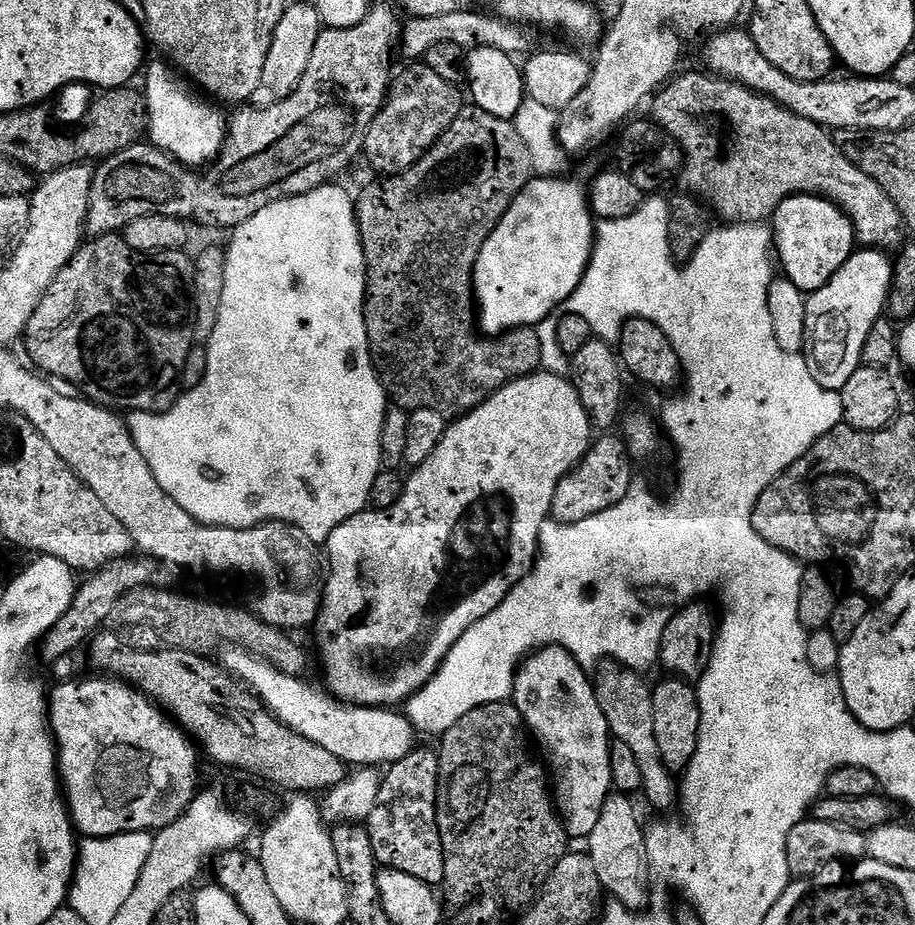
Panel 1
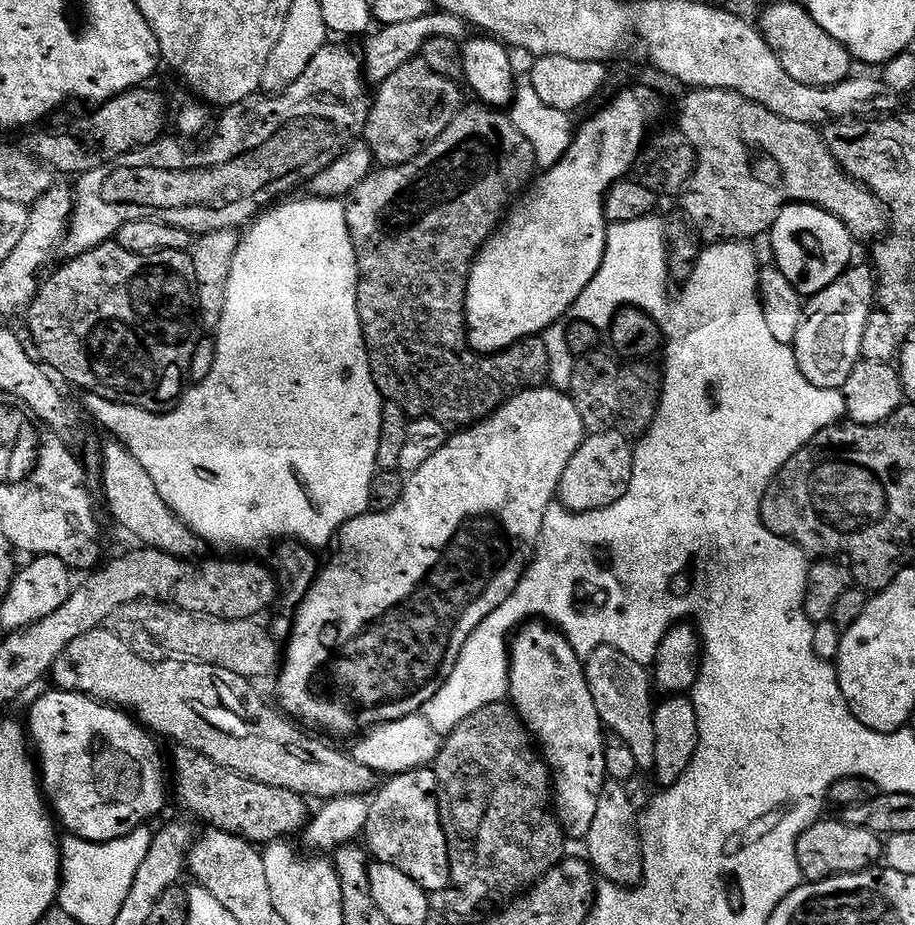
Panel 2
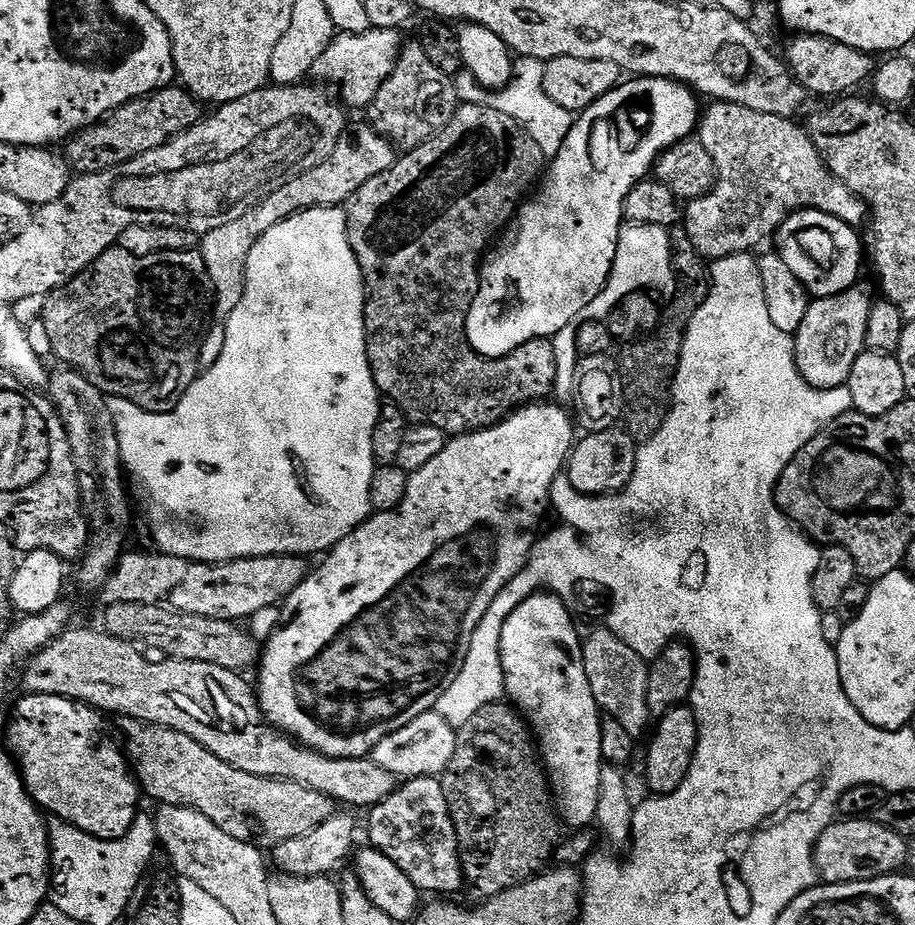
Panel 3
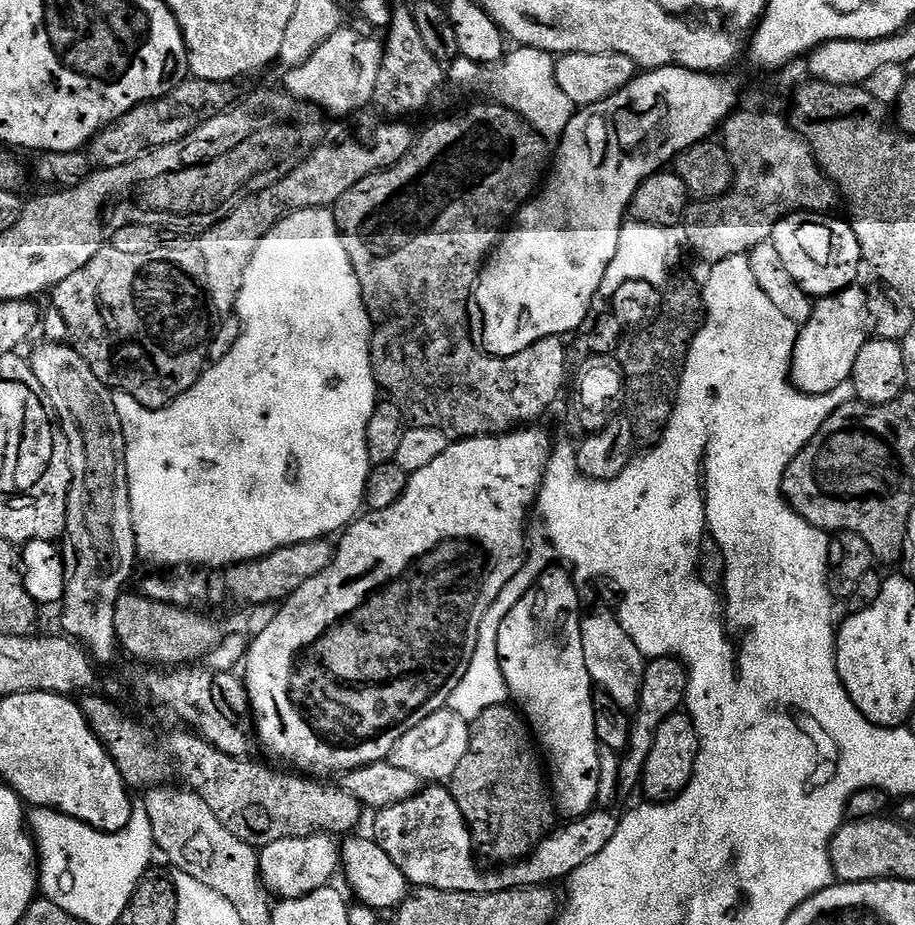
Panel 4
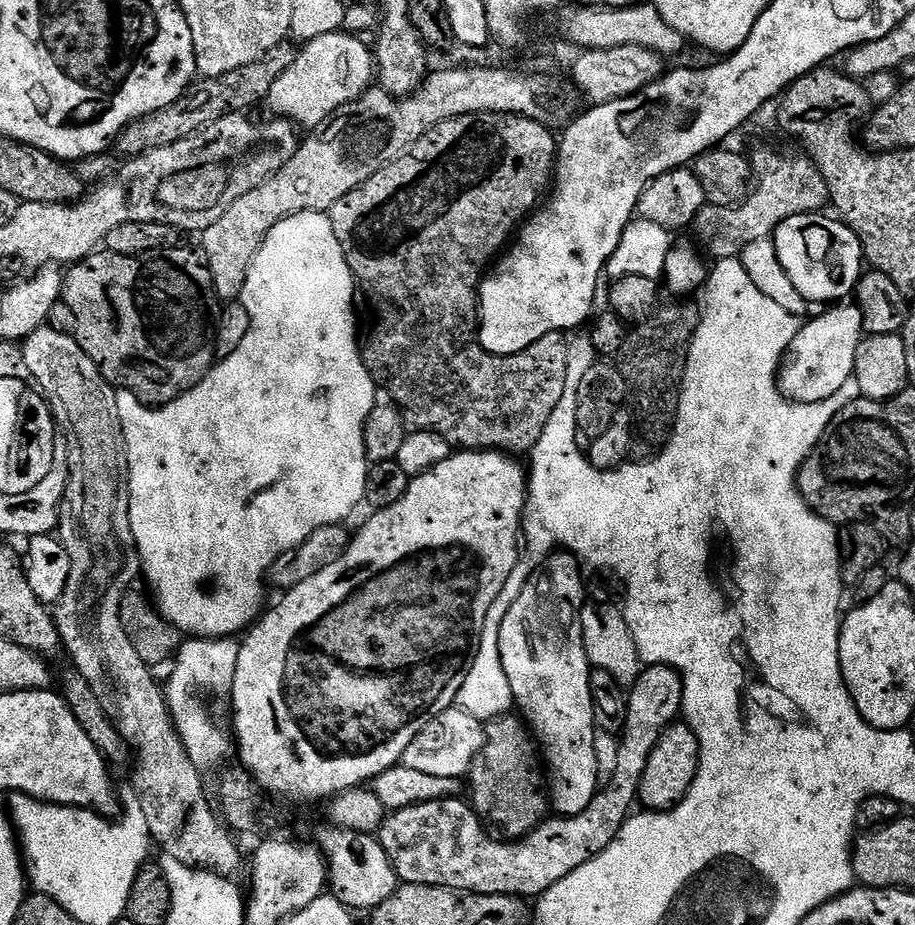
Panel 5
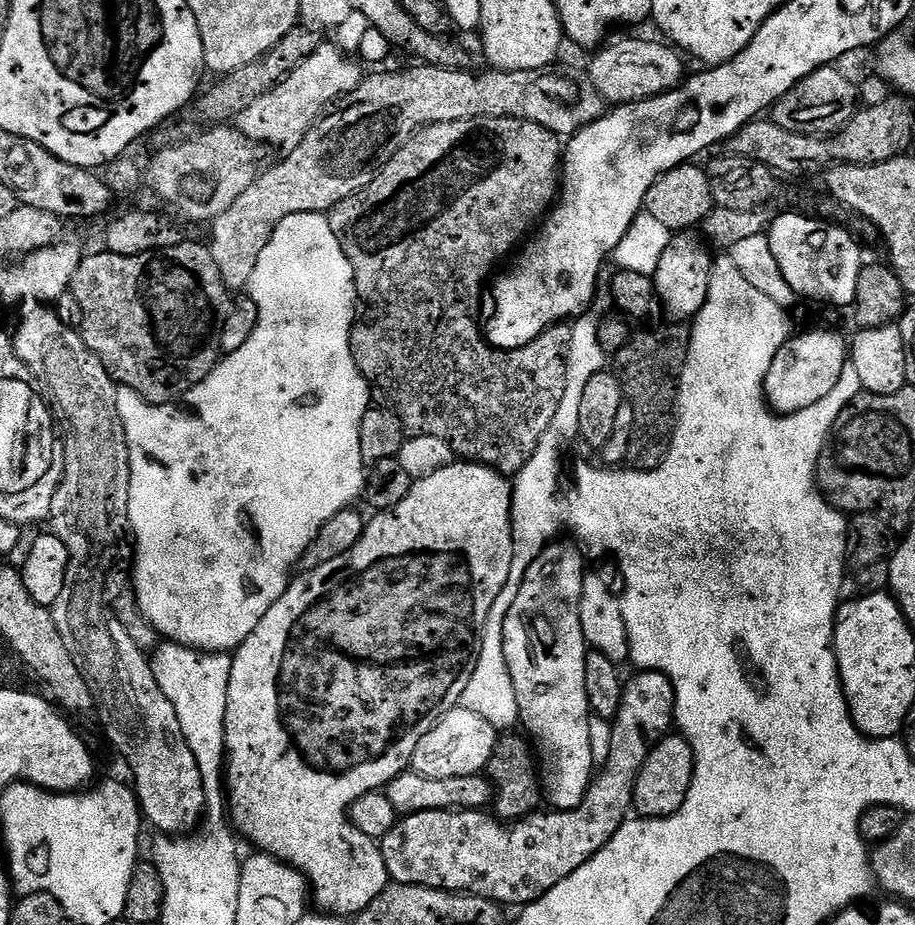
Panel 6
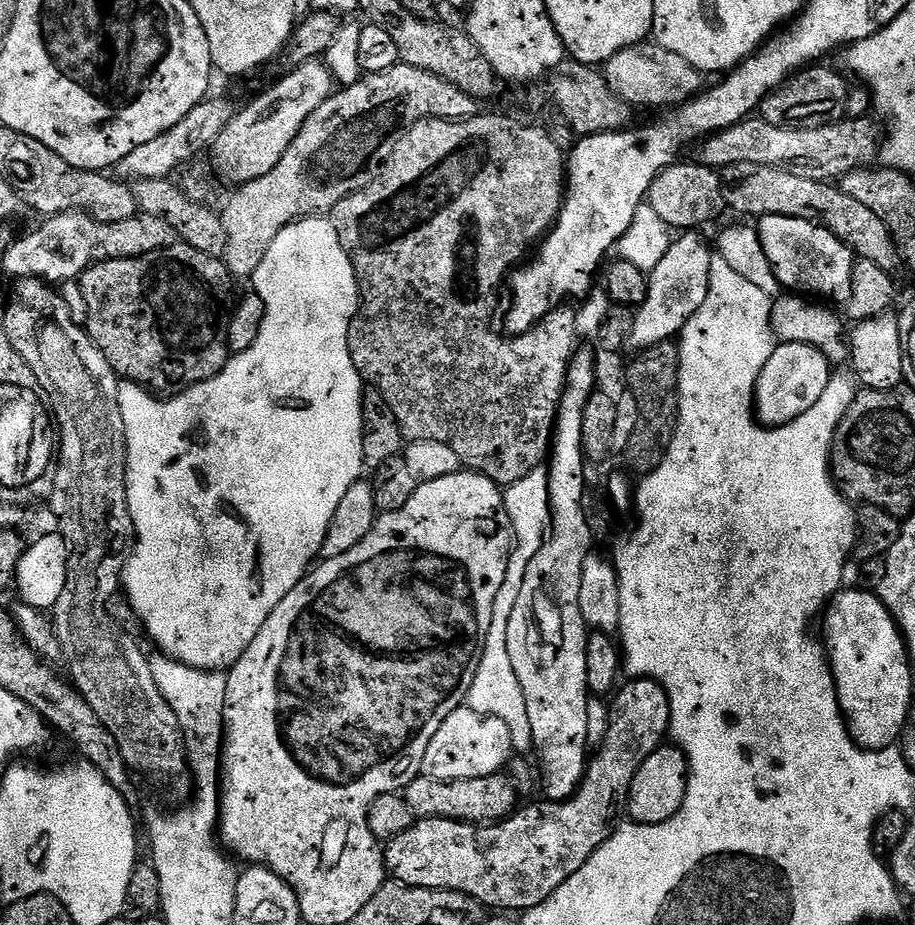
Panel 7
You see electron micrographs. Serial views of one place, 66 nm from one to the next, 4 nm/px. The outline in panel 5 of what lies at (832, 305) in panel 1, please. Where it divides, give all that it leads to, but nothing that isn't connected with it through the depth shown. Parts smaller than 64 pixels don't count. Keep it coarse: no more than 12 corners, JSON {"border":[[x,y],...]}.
{"border":[[855,303],[801,327],[780,366],[780,392],[826,402],[853,379],[866,336]]}

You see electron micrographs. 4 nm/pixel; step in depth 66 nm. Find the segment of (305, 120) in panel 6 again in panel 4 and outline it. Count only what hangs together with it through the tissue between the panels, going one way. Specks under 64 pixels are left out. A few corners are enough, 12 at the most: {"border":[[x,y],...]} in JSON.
{"border":[[332,34],[282,84],[332,118],[375,99],[383,43]]}

